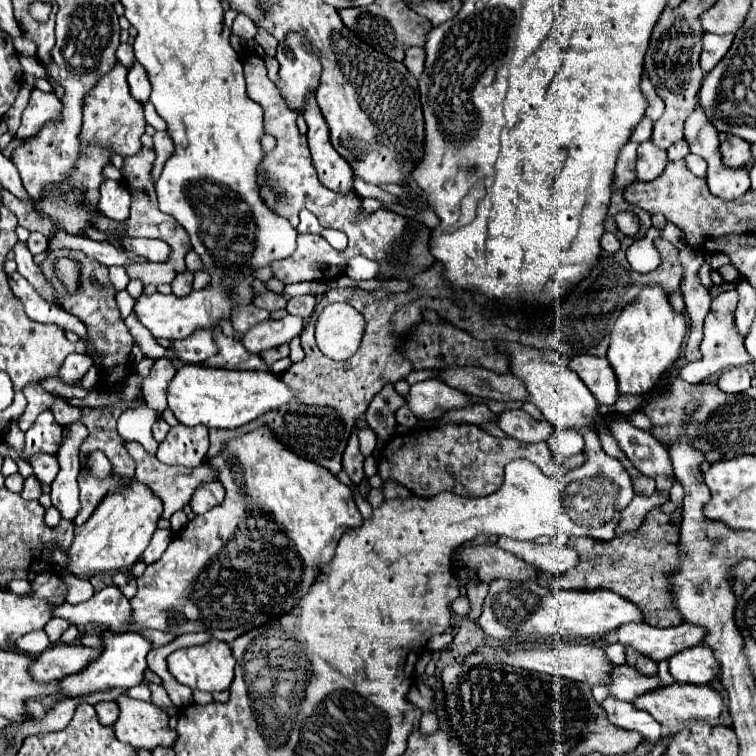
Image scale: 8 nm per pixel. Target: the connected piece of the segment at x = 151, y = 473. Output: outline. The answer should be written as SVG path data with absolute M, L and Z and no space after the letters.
M126 442L126 448L128 448L128 454L134 458L136 462L136 478L144 484L148 484L164 502L164 512L162 512L162 518L170 518L176 510L182 510L192 494L196 492L196 488L208 480L218 480L216 476L216 470L212 470L212 466L206 462L206 464L200 464L200 468L184 468L184 466L170 466L170 464L160 464L160 460L156 460L154 454L148 454L144 450L142 444L136 444L136 442Z

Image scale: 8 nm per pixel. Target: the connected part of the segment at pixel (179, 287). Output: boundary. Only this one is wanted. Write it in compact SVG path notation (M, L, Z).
M186 270L184 274L180 272L180 276L174 278L174 282L172 282L172 292L174 292L176 296L186 296L188 292L192 292L192 272L190 272L190 270Z

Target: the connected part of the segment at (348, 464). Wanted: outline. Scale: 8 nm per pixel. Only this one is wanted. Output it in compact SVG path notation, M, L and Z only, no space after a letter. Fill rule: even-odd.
M356 432L348 440L348 446L342 456L342 466L354 484L360 484L364 480L364 456L360 454L360 444L358 444Z

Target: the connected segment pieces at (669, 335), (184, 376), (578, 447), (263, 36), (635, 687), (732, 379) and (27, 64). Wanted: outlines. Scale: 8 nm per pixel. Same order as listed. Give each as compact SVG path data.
M660 284L644 286L634 302L624 306L610 334L606 358L616 372L620 394L644 396L652 388L656 388L664 374L670 370L670 366L674 366L674 362L678 360L684 336L686 320L672 308L664 288L660 288Z
M184 364L168 384L168 408L186 426L204 424L208 428L238 428L262 414L268 414L296 398L296 390L272 372L238 372Z
M556 430L546 442L548 442L552 454L556 456L556 460L562 462L562 464L566 464L570 456L584 450L584 440L582 440L580 432L560 432L560 430Z
M258 30L258 34L256 34L256 42L258 42L258 44L264 48L266 56L274 56L274 54L276 54L278 40L276 40L274 36L270 36L268 32L264 32L264 30Z
M624 664L624 666L612 668L612 680L608 682L608 692L610 692L610 696L616 696L618 700L632 702L636 696L656 690L660 686L664 686L664 684L658 676L656 678L642 676L638 670Z
M738 366L738 368L728 368L726 372L720 374L718 378L718 386L722 388L722 392L728 392L728 394L740 394L740 392L746 392L750 388L750 374L744 366Z
M19 55L19 62L23 74L32 74L35 77L44 78L50 82L49 77L46 74L46 71L42 64L37 60L37 58L24 57Z

